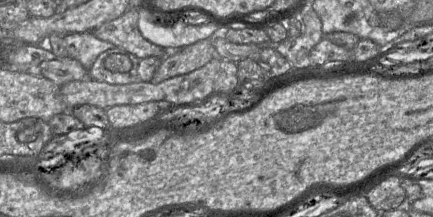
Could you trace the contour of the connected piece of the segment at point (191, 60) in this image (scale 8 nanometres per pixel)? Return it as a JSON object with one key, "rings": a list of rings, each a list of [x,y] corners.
{"rings":[[[210,39],[184,47],[180,52],[161,59],[161,64],[150,82],[160,83],[172,77],[197,70],[216,56]]]}

